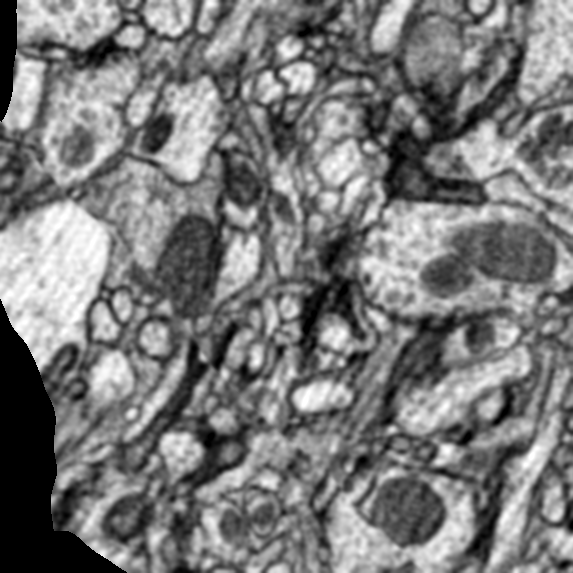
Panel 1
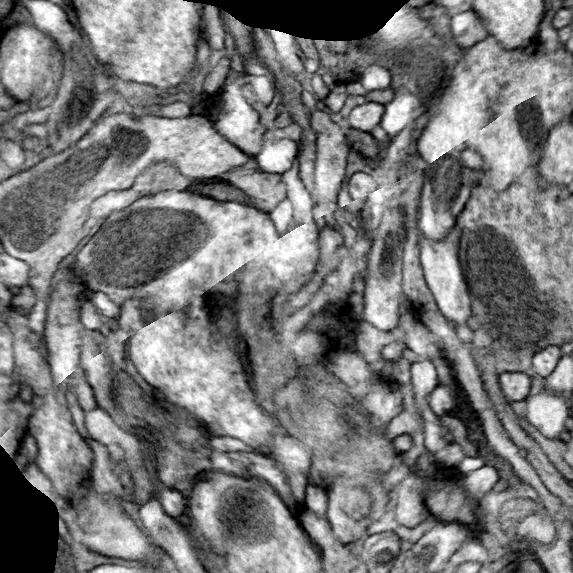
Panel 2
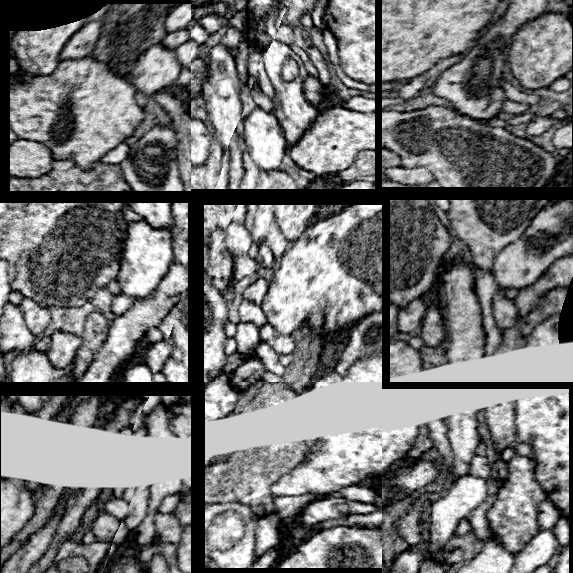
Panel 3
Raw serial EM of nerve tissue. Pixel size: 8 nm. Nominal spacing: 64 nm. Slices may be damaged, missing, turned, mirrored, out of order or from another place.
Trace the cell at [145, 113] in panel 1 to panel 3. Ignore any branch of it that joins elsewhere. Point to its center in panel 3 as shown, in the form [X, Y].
[28, 159]

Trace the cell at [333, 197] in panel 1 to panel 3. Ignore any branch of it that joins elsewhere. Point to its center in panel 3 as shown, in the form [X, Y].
[237, 240]

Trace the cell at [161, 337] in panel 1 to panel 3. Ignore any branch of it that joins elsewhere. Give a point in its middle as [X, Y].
[62, 347]

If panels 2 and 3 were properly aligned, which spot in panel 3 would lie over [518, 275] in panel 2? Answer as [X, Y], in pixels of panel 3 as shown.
[64, 234]

